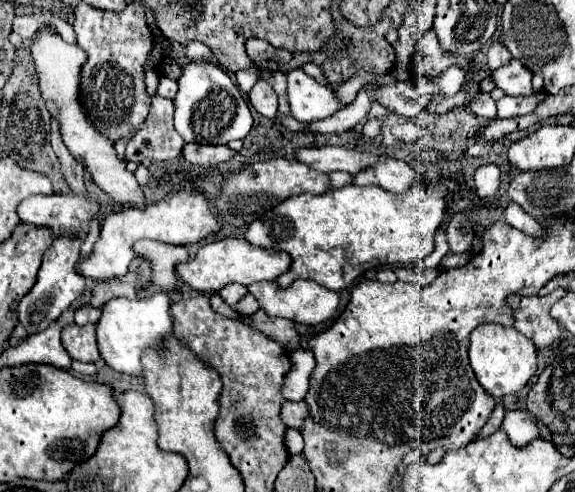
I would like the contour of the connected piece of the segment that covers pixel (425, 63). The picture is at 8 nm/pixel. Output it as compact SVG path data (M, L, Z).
M431 28L426 31L418 45L416 45L416 57L414 57L414 75L416 77L426 77L426 79L434 79L438 77L442 71L446 71L448 67L460 67L466 73L466 81L464 85L472 79L474 67L472 67L472 57L458 57L452 55L450 51L444 51L440 47L437 35Z

